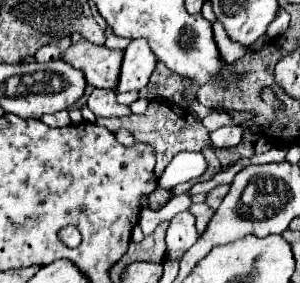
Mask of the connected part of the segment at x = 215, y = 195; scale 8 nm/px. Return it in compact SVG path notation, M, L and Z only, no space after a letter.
M218 185L218 187L214 187L214 189L208 193L206 203L208 203L212 209L218 209L218 207L220 207L220 201L222 201L224 195L228 193L228 189L230 189L230 185Z

